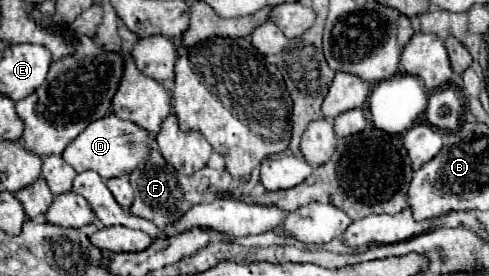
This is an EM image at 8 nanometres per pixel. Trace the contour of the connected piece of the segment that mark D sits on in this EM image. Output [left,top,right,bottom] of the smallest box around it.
[63,112,151,180]

